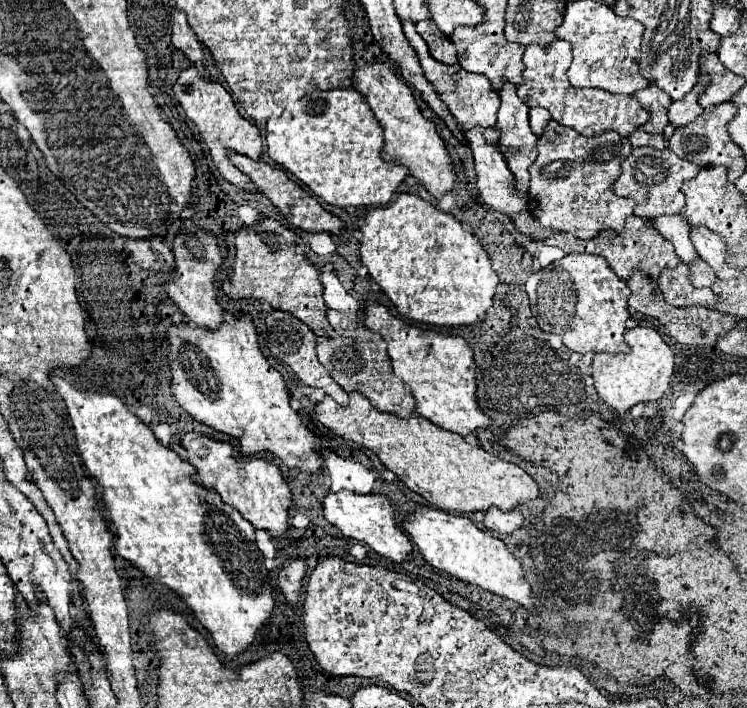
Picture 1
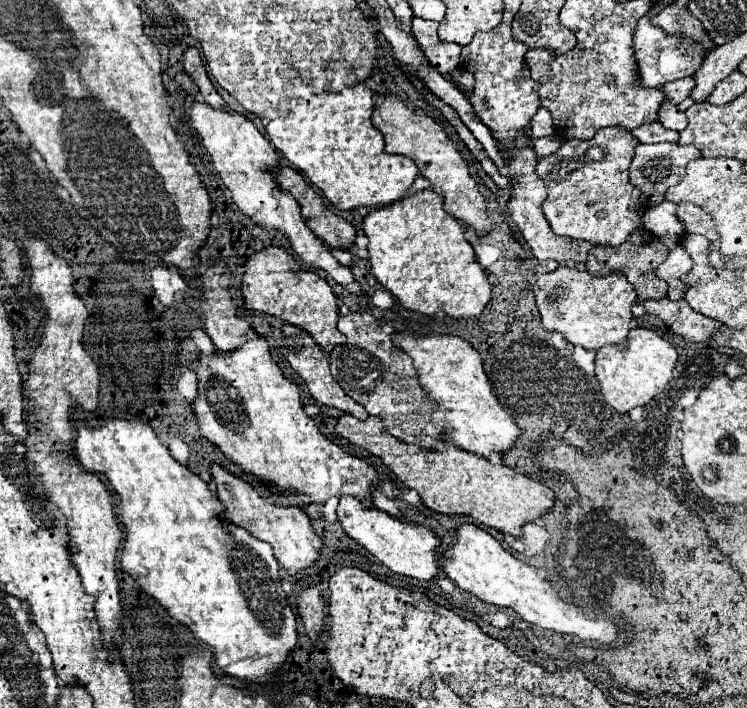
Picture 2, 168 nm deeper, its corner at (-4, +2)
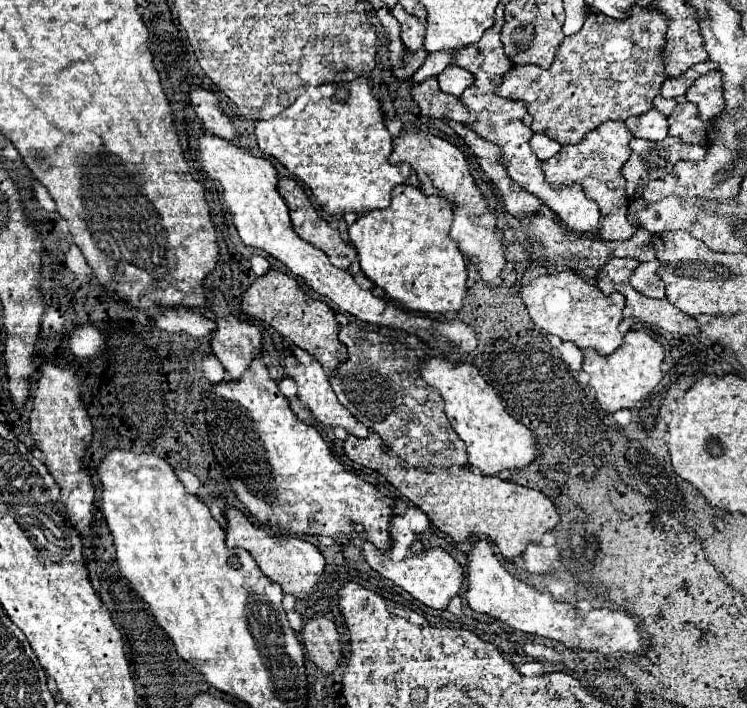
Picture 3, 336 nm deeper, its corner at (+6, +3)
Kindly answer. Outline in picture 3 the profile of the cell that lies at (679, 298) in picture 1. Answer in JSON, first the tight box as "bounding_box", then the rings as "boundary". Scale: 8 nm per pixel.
{"bounding_box":[630,260,664,298],"boundary":[[[658,260],[638,264],[638,268],[630,276],[630,284],[634,290],[648,298],[664,298],[664,284],[656,276]]]}

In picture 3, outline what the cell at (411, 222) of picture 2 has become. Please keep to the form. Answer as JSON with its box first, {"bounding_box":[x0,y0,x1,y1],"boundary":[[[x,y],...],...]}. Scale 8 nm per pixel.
{"bounding_box":[350,184,466,312],"boundary":[[[402,184],[402,186],[396,186],[392,190],[392,204],[386,208],[386,210],[372,210],[364,216],[360,216],[352,226],[350,226],[350,242],[358,248],[358,260],[360,260],[360,266],[362,266],[362,272],[376,284],[380,286],[392,300],[400,302],[404,308],[408,310],[416,310],[416,312],[456,312],[462,308],[462,302],[464,302],[464,296],[466,296],[466,260],[464,256],[460,254],[458,250],[458,242],[450,238],[450,226],[452,226],[452,206],[446,198],[442,196],[426,196],[422,194],[420,188],[414,188],[414,186],[408,186],[408,184]]]}

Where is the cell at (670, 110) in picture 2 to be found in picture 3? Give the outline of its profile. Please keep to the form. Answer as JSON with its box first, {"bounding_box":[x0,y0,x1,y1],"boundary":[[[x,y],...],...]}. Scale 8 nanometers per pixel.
{"bounding_box":[654,96,676,116],"boundary":[[[656,96],[656,98],[654,98],[654,108],[660,110],[664,116],[670,116],[670,112],[674,110],[674,106],[676,106],[676,100],[662,98],[662,96]]]}

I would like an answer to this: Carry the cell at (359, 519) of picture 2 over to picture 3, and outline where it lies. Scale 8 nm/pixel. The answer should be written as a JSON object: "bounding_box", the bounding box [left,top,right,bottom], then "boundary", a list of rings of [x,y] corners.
{"bounding_box":[362,544,464,610],"boundary":[[[362,544],[362,554],[366,558],[366,562],[380,572],[384,578],[392,580],[396,586],[400,586],[402,590],[406,590],[410,596],[414,596],[418,602],[422,602],[428,608],[434,610],[446,610],[448,602],[460,594],[462,584],[464,584],[464,570],[462,566],[442,548],[432,548],[432,550],[424,550],[418,556],[406,558],[402,562],[392,562],[388,558],[388,552],[378,552],[378,548],[372,548],[372,544]]]}

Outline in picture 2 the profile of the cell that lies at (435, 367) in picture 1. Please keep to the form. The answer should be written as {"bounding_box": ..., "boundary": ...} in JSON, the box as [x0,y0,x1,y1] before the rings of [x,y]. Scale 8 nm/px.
{"bounding_box":[392,331,520,457],"boundary":[[[404,331],[394,333],[392,341],[416,361],[414,367],[418,371],[420,385],[440,409],[446,409],[444,435],[450,443],[482,457],[488,457],[490,453],[504,453],[514,445],[520,429],[496,401],[484,373],[480,353],[468,341],[456,335],[408,335]]]}

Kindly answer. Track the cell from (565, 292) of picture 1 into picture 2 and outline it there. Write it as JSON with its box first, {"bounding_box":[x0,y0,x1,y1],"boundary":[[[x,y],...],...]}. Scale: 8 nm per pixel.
{"bounding_box":[532,265,636,351],"boundary":[[[560,265],[552,273],[544,273],[532,283],[536,307],[546,331],[562,333],[572,345],[598,351],[604,345],[624,345],[632,321],[632,303],[636,291],[624,273],[608,273],[606,277],[592,275],[576,265]]]}

